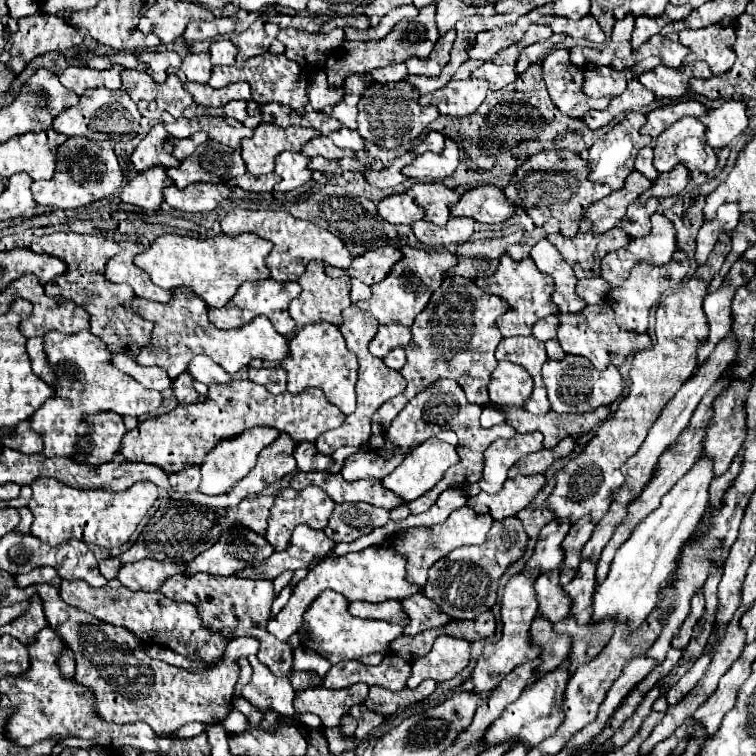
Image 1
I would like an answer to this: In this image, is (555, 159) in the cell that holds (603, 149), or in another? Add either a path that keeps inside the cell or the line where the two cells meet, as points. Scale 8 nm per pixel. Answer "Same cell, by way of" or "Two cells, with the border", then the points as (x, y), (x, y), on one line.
Two cells, with the border (587, 160), (590, 169), (589, 179), (591, 179), (591, 181), (595, 183), (602, 183), (608, 185), (613, 191)

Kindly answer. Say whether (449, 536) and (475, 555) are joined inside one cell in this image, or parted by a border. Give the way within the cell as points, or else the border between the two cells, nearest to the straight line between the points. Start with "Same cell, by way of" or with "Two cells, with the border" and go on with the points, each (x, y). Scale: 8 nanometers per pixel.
Two cells, with the border (423, 587), (428, 581), (429, 569), (436, 562), (448, 557), (452, 550), (460, 548), (460, 546), (481, 546), (486, 542), (488, 532), (492, 527)

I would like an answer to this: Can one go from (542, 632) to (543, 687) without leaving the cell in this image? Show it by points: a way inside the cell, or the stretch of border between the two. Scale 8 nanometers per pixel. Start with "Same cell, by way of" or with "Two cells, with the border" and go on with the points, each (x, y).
Two cells, with the border (538, 676), (543, 677), (544, 674), (549, 674), (550, 672), (552, 672), (552, 670), (555, 670), (562, 662), (564, 662), (564, 660), (569, 659)

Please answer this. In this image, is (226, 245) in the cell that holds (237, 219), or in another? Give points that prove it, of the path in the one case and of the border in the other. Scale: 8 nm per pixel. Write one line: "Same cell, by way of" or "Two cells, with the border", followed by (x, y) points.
Two cells, with the border (222, 233), (227, 236), (240, 236), (240, 234), (247, 233), (257, 234), (260, 238), (271, 242)

